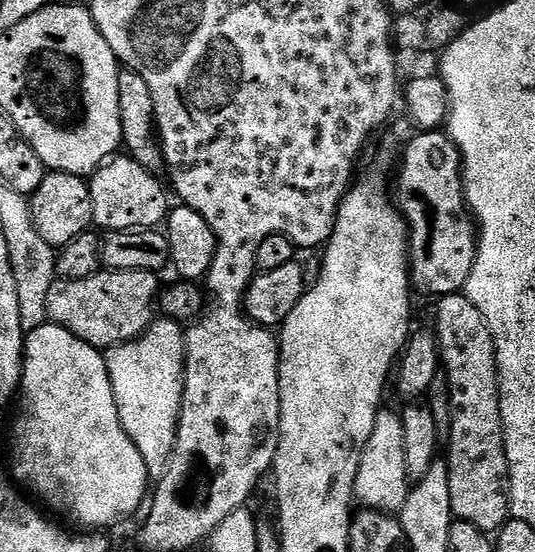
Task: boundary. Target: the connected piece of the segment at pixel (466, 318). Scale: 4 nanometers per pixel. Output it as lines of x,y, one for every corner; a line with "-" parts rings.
463,294
442,296
435,301
435,304
434,335
436,347
440,350
442,370
449,380
450,406
452,407
452,425
446,443
452,515
456,520
470,522
470,526
478,526
478,530
482,533
496,534
510,519
510,501
508,498
508,459
500,413
500,383
496,377
494,342
486,326
486,318
482,318
478,306
474,306
471,298

